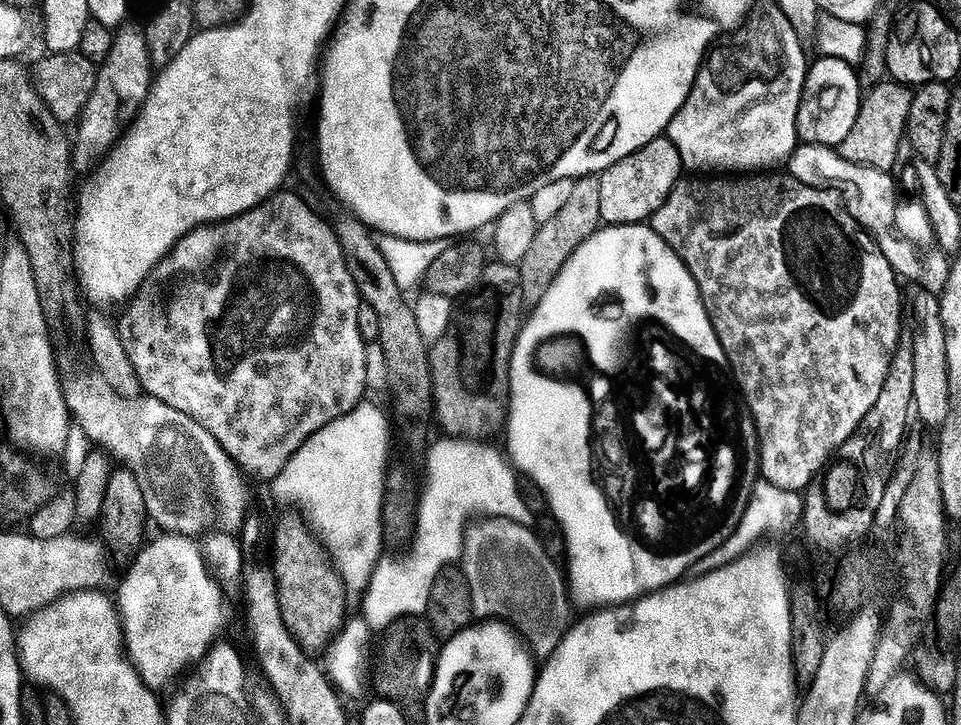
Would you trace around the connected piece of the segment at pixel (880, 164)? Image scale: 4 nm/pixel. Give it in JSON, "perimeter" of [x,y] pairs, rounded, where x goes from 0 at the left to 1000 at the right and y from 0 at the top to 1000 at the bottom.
{"perimeter":[[[918,119],[907,123],[904,128],[902,126],[895,139],[894,154],[881,188],[872,200],[875,218],[883,225],[921,237],[929,233],[934,223],[932,218],[937,196],[940,197],[943,185],[947,138],[946,128],[922,130]]]}

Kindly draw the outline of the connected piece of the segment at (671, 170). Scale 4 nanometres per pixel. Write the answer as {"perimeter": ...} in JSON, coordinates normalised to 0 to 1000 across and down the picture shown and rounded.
{"perimeter":[[[684,190],[623,239],[624,255],[620,265],[618,259],[619,291],[633,312],[670,309],[709,247],[710,228],[702,201],[694,190]]]}

